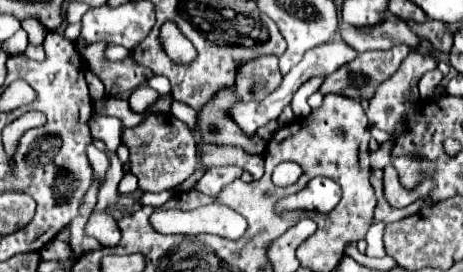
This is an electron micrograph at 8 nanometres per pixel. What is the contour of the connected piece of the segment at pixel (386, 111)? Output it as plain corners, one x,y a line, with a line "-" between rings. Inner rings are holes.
411,51
411,55
407,55
403,65
399,65
399,69
375,89
375,95
369,101
369,109
365,111
367,119
369,119
369,125
373,125
377,129
383,129
391,135
395,125
399,123
399,119
411,109
411,103
420,100
417,85
421,75
425,75
427,71
433,71
433,69
437,69
437,59
433,55
421,55
417,51

